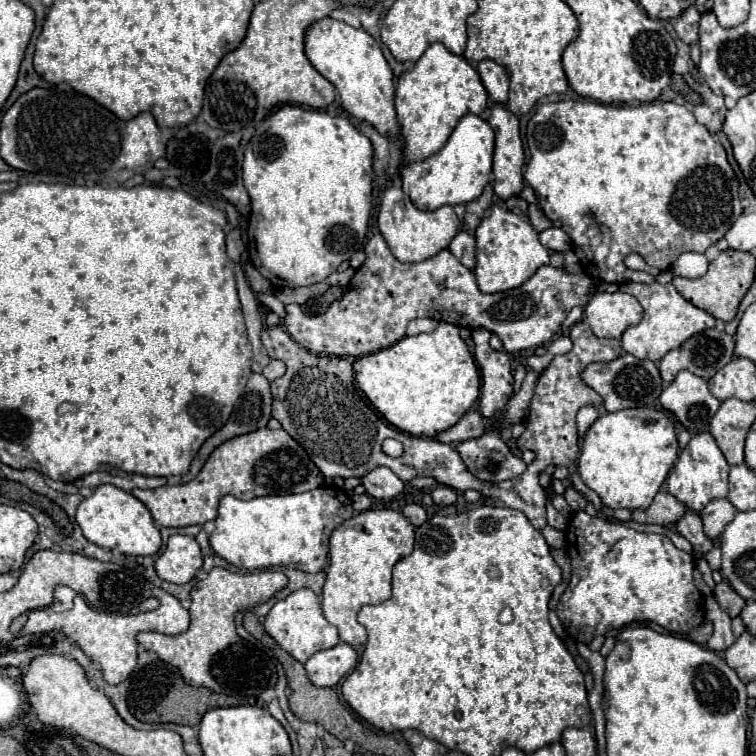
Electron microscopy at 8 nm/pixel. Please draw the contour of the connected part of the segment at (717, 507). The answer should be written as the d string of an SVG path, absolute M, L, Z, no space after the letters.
M714 499L712 503L708 503L700 517L704 523L704 533L714 541L724 533L724 527L734 519L736 509L728 499Z

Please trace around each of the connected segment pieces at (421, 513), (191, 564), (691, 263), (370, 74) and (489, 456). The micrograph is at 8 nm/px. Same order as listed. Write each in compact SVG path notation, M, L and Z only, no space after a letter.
M410 503L410 505L406 505L404 507L404 515L410 519L410 523L412 525L422 525L424 521L426 521L426 511L422 509L422 505L418 505L418 503Z
M172 535L156 561L156 573L170 583L188 583L202 567L202 551L194 537Z
M682 253L674 265L670 267L670 271L678 277L688 277L688 279L696 279L702 277L708 271L708 259L702 253Z
M332 17L318 19L306 29L304 51L312 67L338 89L342 107L350 116L372 123L382 135L392 135L396 145L402 145L394 109L394 73L378 43L364 29L354 29Z
M488 431L478 439L468 439L458 445L468 469L490 483L514 479L526 471L526 463L512 455L510 447L500 439L500 431Z

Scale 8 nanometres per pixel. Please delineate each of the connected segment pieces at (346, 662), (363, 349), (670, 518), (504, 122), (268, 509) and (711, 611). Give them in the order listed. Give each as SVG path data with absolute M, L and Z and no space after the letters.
M340 641L332 649L314 653L306 661L308 679L318 687L334 687L358 663L358 653L348 643Z
M374 235L366 243L364 265L356 271L356 275L350 281L348 293L340 301L334 301L326 313L316 315L316 317L304 315L298 305L288 305L286 307L288 315L286 315L284 323L286 323L286 329L292 335L292 339L296 339L308 351L320 353L320 355L362 357L368 353L376 353L376 351L386 349L386 347L394 345L396 341L400 341L406 335L408 321L418 319L418 317L430 317L436 321L446 321L446 323L468 327L468 329L486 329L500 337L504 351L514 353L514 351L540 347L540 345L548 343L560 329L560 325L566 319L566 315L570 313L570 309L576 305L584 307L588 303L590 285L592 285L592 279L584 273L572 275L572 273L566 273L564 269L544 265L524 285L504 291L504 293L488 295L478 289L474 273L470 269L466 269L448 249L442 249L438 255L434 255L422 263L400 263L398 259L394 259L384 237Z
M660 491L648 509L632 511L632 519L636 523L654 523L654 525L668 527L668 525L674 525L676 519L684 515L684 511L686 507L676 497L672 497L666 491Z
M492 103L488 123L496 131L494 193L500 199L510 199L518 195L524 187L524 177L522 177L524 149L518 129L518 117L506 105Z
M318 487L300 495L256 497L250 501L224 495L218 505L216 531L210 535L210 545L230 565L250 571L294 563L300 571L318 573L328 561L330 533L350 519L352 513L352 505L342 503L330 487Z
M708 597L704 607L706 607L706 619L710 619L714 623L714 633L708 639L708 647L712 651L726 651L736 641L736 637L732 635L732 629L730 629L730 617L728 617L728 613L724 613L718 607L714 597Z

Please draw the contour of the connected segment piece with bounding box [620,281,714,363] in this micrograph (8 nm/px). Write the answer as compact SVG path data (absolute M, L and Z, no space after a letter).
M624 283L620 285L620 291L634 295L640 305L644 307L644 317L638 325L632 325L624 331L622 335L622 349L638 359L650 359L650 361L660 361L668 351L680 347L686 339L690 339L692 335L714 327L714 317L702 309L698 309L696 305L692 305L690 301L686 301L672 283L668 285L660 285L660 283Z

